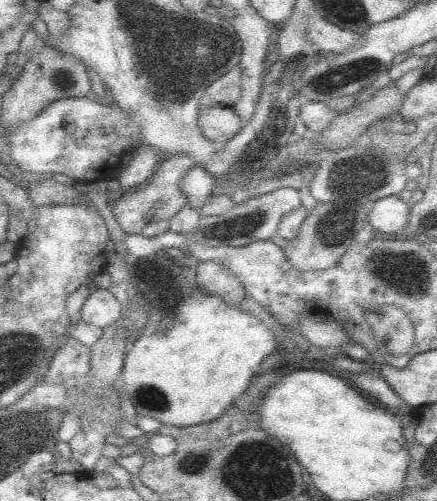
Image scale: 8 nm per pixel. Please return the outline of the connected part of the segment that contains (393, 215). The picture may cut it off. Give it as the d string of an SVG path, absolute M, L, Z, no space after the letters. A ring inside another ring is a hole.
M385 196L385 198L379 198L371 212L369 212L369 220L367 224L373 226L373 232L385 232L385 234L391 234L391 232L401 232L405 226L407 226L407 218L411 214L411 204L403 202L399 196Z

